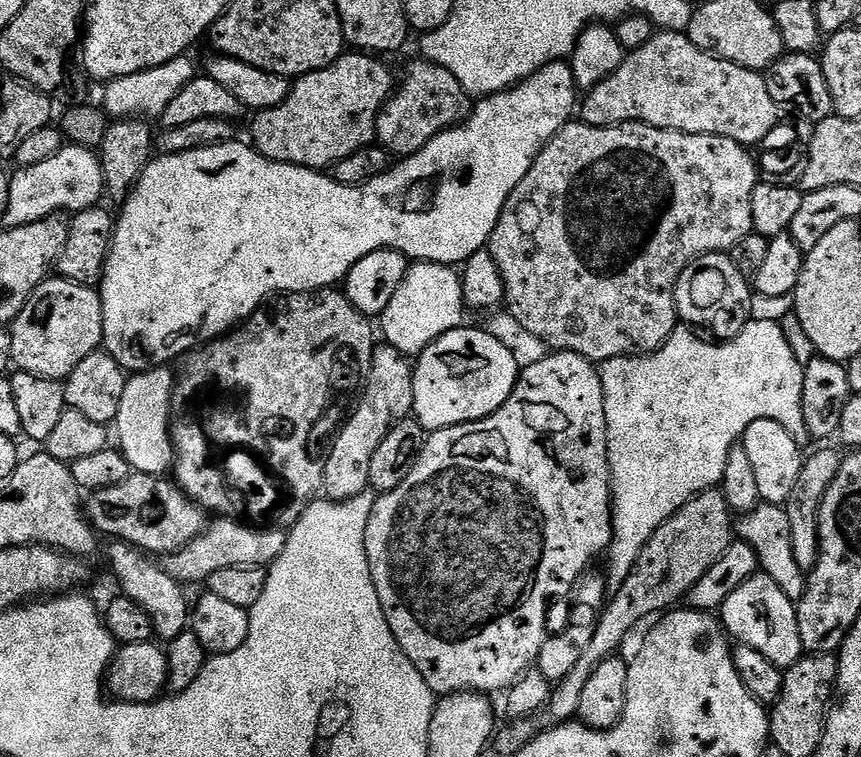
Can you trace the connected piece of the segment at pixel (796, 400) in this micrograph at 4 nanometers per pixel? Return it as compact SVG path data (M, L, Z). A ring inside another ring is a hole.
M749 319L749 322L734 339L723 342L711 342L712 344L699 340L695 334L697 335L691 327L678 326L670 334L667 342L661 348L656 349L655 352L649 352L646 356L610 358L609 360L601 361L598 368L600 381L603 386L603 408L606 414L608 470L612 473L612 538L606 553L606 570L604 569L605 589L612 594L620 590L622 584L626 582L626 578L628 578L632 568L634 568L634 563L638 559L642 548L654 534L656 528L666 523L680 507L686 506L695 496L715 489L723 481L728 453L732 448L737 447L738 441L743 437L744 431L750 426L750 422L777 422L799 444L805 443L808 438L805 430L805 416L802 414L804 370L802 365L794 358L788 342L784 338L783 328L779 322Z

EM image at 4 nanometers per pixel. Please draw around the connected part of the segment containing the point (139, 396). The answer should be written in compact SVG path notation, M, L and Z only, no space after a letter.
M167 367L163 368L152 368L148 372L137 372L135 374L128 376L128 381L126 382L126 386L122 390L122 406L118 406L118 414L116 415L116 419L114 421L114 436L120 439L120 444L118 443L118 451L124 455L126 458L126 462L131 466L133 472L145 472L146 474L150 474L151 476L159 476L163 477L165 475L164 472L173 467L174 464L174 449L172 446L172 389L174 387L174 376L173 373L168 373L169 369Z

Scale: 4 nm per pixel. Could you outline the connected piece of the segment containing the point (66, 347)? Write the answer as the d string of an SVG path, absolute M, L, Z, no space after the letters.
M49 278L34 290L26 306L16 315L10 325L12 338L11 363L19 371L29 372L47 380L67 380L69 374L91 352L97 351L104 342L104 304L95 287L87 284L75 284L63 278Z

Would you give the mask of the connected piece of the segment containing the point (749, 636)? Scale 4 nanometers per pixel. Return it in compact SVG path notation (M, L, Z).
M751 576L749 580L742 582L742 586L738 586L738 590L734 590L734 594L726 598L722 609L722 627L736 644L745 644L758 650L762 658L782 670L805 655L802 638L798 634L795 603L786 598L786 594L778 590L778 586L774 586L769 576Z

